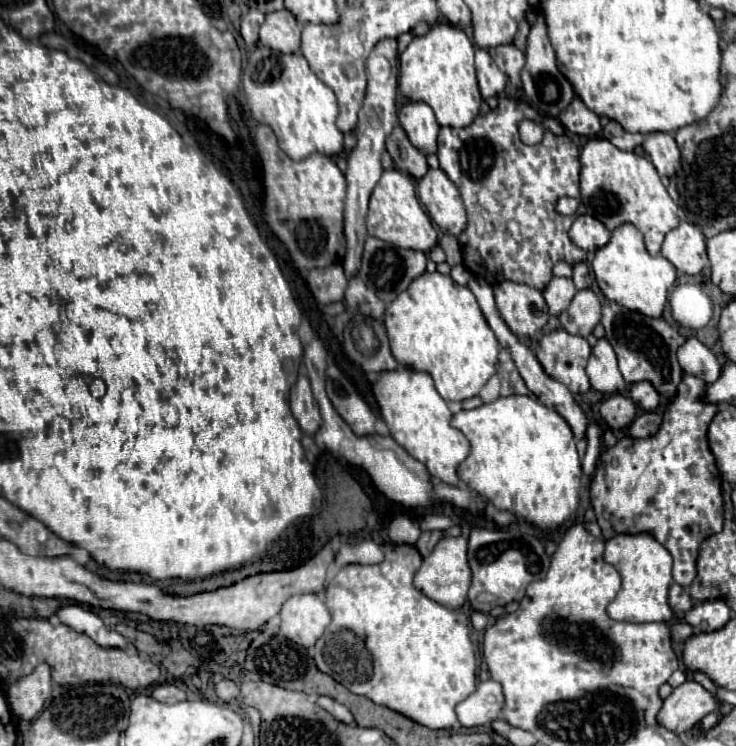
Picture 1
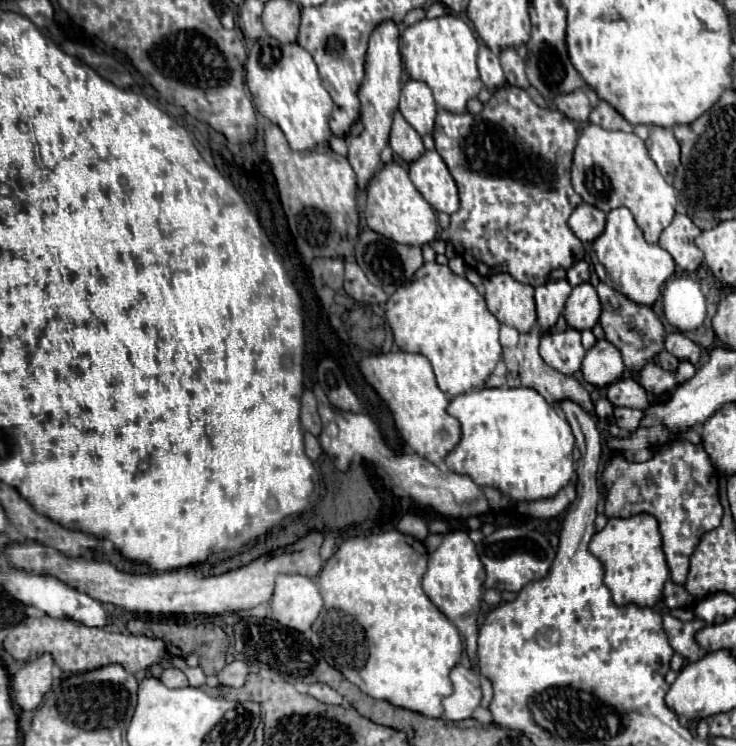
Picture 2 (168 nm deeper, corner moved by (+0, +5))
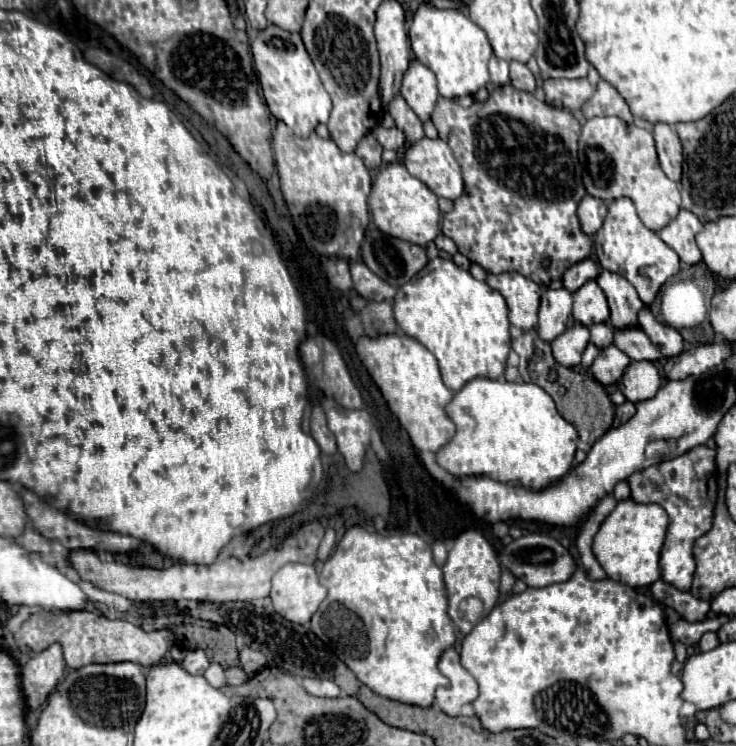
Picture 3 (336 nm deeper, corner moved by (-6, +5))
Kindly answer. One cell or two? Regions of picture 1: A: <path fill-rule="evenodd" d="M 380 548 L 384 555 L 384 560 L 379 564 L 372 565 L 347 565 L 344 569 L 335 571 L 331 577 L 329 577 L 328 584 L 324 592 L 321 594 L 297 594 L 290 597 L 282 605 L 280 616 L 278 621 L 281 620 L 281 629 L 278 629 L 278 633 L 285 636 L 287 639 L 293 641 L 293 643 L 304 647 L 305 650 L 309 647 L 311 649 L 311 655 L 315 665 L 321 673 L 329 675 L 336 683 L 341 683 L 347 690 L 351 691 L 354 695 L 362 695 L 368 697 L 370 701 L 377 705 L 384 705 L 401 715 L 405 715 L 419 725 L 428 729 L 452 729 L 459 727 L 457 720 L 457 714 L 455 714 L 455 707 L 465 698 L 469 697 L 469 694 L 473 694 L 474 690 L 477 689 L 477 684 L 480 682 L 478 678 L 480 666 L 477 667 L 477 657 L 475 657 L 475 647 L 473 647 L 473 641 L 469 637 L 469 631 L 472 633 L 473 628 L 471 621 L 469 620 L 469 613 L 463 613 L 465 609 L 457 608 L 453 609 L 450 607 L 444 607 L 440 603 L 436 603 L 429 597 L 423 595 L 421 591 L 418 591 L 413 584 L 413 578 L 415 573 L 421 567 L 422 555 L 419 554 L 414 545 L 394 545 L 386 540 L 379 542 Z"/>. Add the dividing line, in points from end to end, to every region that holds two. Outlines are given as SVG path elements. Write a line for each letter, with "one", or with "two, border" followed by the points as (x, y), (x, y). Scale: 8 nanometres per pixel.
A: two, border (322, 594), (323, 601), (329, 611), (330, 620), (313, 647)

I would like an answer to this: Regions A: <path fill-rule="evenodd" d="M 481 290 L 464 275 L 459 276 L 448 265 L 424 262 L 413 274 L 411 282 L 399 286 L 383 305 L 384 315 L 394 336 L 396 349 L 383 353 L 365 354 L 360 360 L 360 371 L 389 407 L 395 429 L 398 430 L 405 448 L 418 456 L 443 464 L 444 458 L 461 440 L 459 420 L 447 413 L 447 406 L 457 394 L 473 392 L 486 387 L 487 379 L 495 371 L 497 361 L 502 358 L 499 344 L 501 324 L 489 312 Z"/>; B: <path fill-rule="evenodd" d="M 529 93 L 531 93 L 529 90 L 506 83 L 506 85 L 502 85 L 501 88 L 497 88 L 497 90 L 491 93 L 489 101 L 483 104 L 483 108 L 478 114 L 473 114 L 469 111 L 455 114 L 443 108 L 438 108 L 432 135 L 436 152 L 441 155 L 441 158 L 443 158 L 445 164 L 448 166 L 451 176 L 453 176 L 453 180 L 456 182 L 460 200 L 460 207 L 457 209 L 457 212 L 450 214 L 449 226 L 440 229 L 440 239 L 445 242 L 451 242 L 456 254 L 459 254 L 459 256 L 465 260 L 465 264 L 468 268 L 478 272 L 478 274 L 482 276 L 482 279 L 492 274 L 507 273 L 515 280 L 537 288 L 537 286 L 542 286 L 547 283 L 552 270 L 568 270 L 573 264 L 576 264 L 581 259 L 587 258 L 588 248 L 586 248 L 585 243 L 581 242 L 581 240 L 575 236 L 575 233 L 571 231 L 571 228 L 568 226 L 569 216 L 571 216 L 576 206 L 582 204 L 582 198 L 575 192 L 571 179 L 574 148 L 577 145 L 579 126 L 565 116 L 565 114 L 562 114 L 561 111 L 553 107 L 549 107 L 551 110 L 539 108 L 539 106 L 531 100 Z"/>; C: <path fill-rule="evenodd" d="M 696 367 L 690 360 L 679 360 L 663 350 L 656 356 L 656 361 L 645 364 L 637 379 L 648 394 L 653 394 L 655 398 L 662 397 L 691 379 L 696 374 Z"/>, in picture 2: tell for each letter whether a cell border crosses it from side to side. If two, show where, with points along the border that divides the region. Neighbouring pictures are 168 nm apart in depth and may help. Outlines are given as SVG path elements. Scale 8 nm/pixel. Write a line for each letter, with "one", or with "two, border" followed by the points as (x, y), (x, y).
A: two, border (397, 348), (424, 355), (432, 367), (437, 386), (444, 393), (454, 396)
B: one
C: two, border (680, 360), (674, 370), (663, 368), (655, 362)

